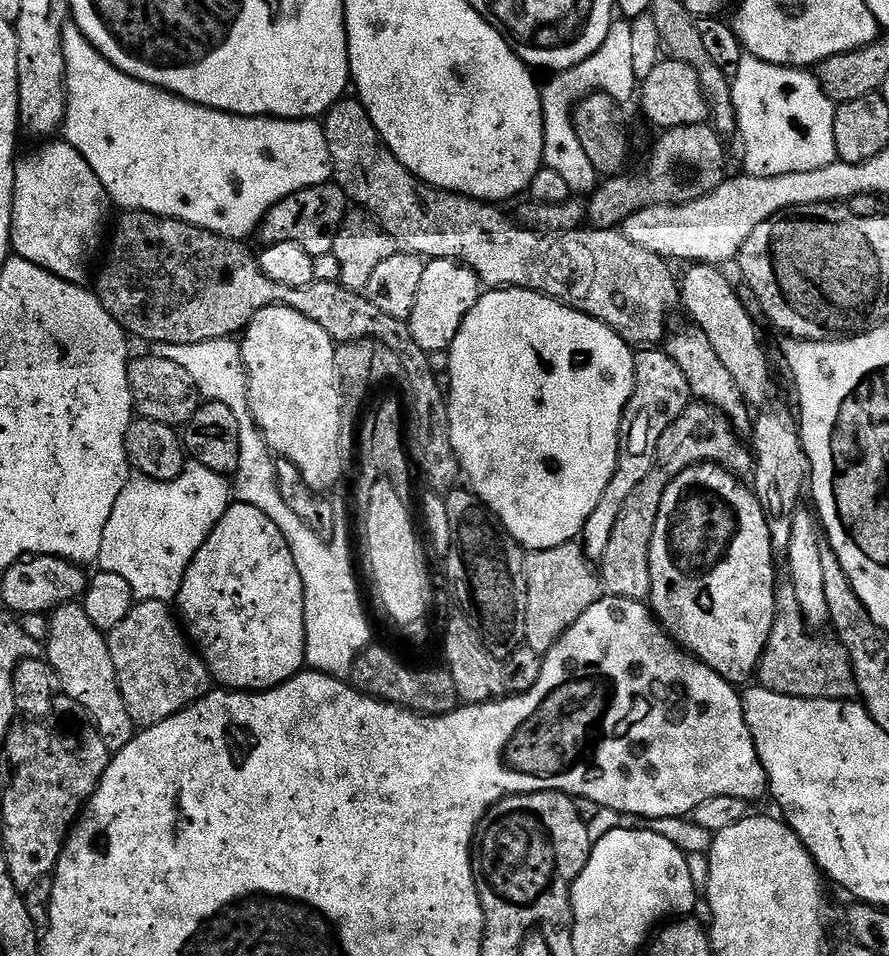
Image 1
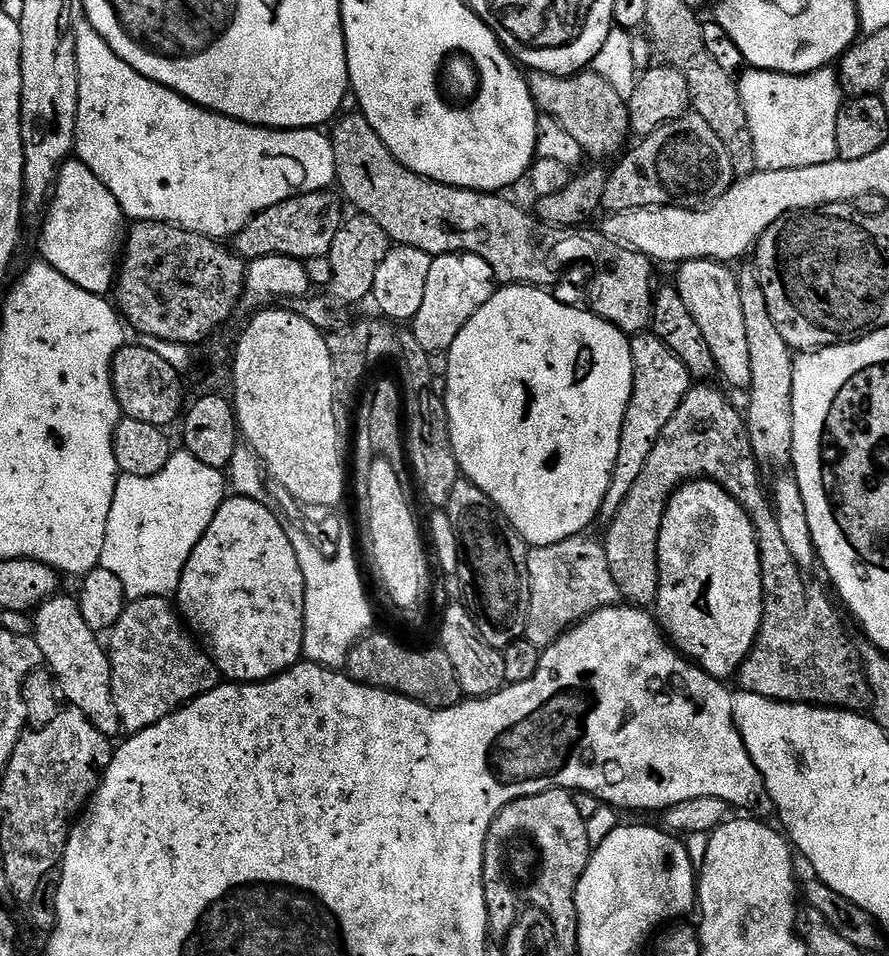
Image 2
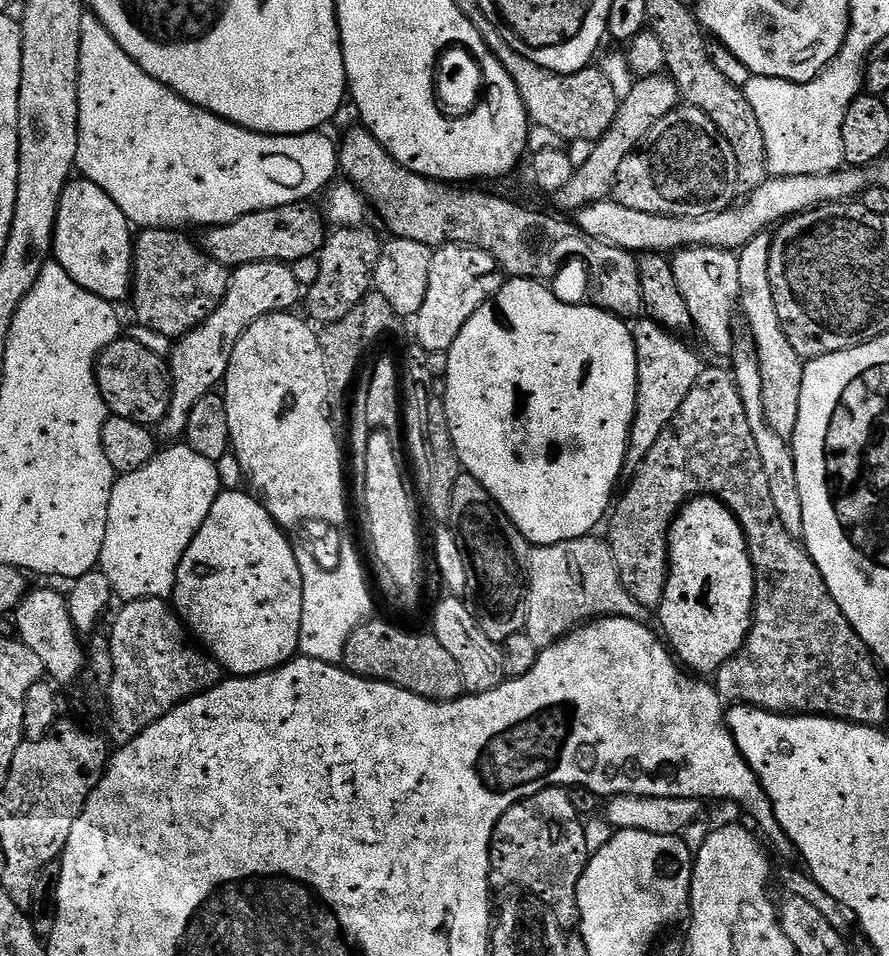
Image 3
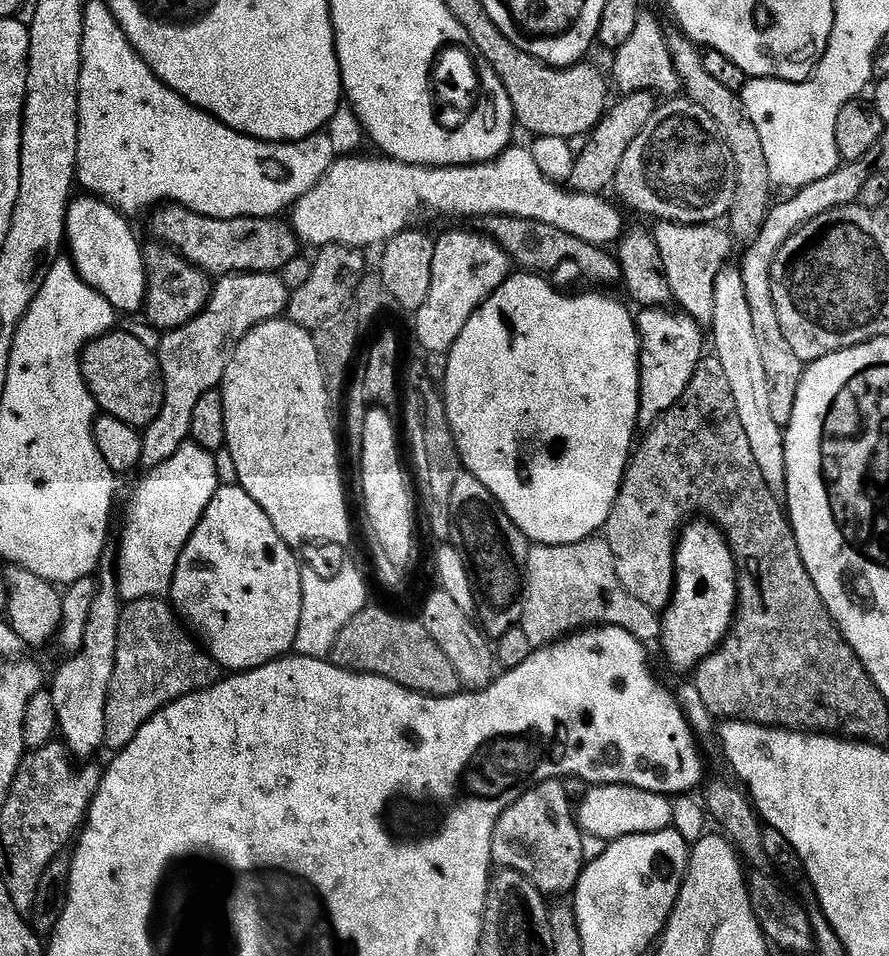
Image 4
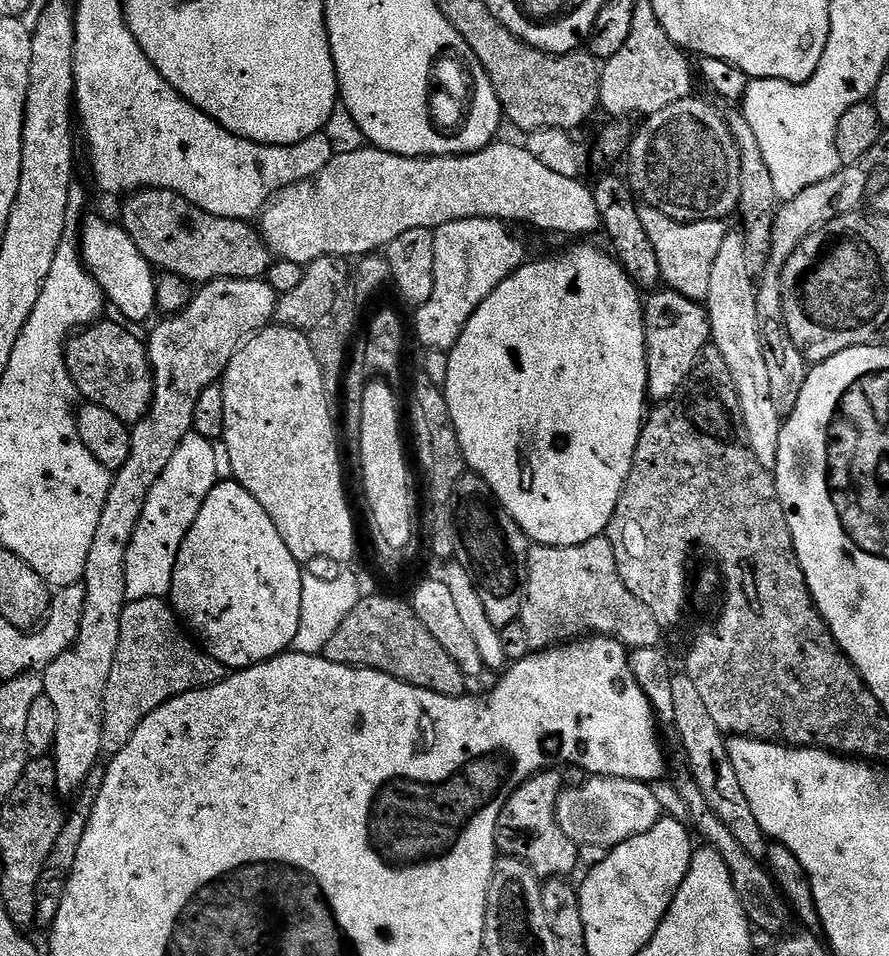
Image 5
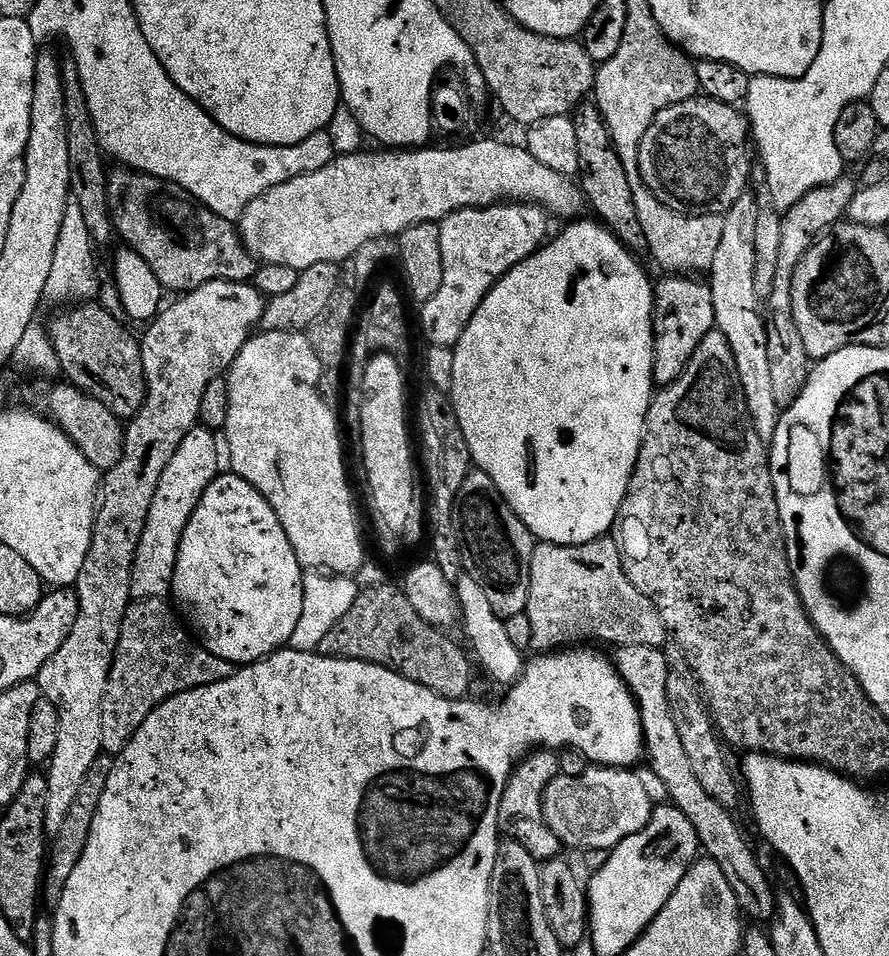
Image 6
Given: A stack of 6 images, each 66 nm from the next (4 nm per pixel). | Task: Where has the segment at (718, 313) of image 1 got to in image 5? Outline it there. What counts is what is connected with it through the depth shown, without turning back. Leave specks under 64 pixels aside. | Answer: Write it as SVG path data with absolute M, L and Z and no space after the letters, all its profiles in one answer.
M644 206L640 209L640 217L642 218L642 227L646 229L646 235L650 238L650 242L654 242L654 250L658 253L658 266L662 266L662 281L671 291L682 294L691 300L698 300L701 302L707 301L710 294L710 273L714 270L714 258L718 258L718 250L722 250L722 242L727 238L730 231L729 225L724 220L694 220L685 222L682 220L675 220L666 214L662 214L659 206Z

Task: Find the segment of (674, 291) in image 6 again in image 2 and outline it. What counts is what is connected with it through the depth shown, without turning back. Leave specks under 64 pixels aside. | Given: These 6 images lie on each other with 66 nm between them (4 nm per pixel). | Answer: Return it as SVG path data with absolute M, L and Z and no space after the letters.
M651 331L633 335L631 342L634 366L632 393L622 422L618 458L614 462L606 498L600 507L599 519L604 522L612 521L614 514L618 514L618 506L626 502L626 494L630 494L634 482L638 482L638 474L642 474L646 467L646 458L650 458L650 450L654 450L662 430L666 430L666 422L670 422L670 418L678 414L678 406L682 406L686 394L694 387L692 375L686 370L682 358L678 358L678 354L670 350L666 342L653 336Z

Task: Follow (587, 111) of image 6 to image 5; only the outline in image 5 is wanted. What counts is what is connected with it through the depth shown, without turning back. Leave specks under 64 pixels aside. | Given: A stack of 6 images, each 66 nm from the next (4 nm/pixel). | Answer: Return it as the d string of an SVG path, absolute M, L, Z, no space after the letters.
M623 175L620 176L600 176L596 184L591 185L594 202L598 202L602 232L608 235L613 248L611 251L637 288L656 290L662 284L662 266L658 266L658 253L654 250L654 242L650 242L646 229L642 227L638 197L632 191L631 183Z

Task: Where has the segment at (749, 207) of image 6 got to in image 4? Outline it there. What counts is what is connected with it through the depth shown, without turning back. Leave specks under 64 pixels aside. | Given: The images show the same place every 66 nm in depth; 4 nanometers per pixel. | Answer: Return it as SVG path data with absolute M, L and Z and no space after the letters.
M728 266L720 273L714 288L714 318L710 332L716 335L715 359L722 362L726 378L730 381L730 390L734 393L734 402L738 405L738 418L742 421L742 430L750 441L750 450L754 453L754 462L762 470L762 478L777 498L788 491L786 482L786 446L784 428L774 422L770 407L770 382L766 379L766 366L762 363L762 350L758 347L758 334L754 334L753 315L750 314L750 302L746 298L746 285L742 282L739 267Z

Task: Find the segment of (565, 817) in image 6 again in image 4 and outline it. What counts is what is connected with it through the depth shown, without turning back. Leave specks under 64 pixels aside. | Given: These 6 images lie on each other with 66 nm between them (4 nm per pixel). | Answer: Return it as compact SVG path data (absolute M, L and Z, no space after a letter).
M621 784L592 786L578 804L578 823L581 832L609 842L634 834L654 834L658 830L673 827L672 800L650 790L638 790Z

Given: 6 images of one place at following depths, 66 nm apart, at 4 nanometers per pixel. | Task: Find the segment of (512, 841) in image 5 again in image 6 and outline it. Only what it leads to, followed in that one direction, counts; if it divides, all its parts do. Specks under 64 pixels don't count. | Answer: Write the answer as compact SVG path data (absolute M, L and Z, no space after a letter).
M536 750L524 757L512 773L510 782L502 794L500 807L500 831L507 839L518 842L530 850L537 862L557 859L561 855L560 839L550 830L544 817L544 791L560 773L559 755L552 750Z

